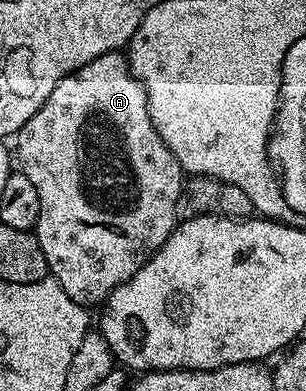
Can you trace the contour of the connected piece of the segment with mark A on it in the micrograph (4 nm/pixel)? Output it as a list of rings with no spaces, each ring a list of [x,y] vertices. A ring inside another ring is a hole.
[[[122,51],[106,52],[101,54],[101,58],[93,58],[93,62],[89,62],[65,78],[61,78],[61,82],[57,82],[53,94],[49,94],[49,98],[45,100],[45,106],[41,106],[41,110],[37,110],[37,114],[33,114],[33,118],[29,118],[29,122],[25,122],[25,126],[17,133],[18,140],[18,167],[32,180],[33,186],[37,186],[37,195],[41,198],[41,214],[33,231],[41,242],[41,250],[45,250],[48,273],[58,282],[61,290],[65,290],[65,294],[69,294],[69,298],[73,298],[73,302],[84,306],[102,305],[108,294],[118,284],[124,284],[126,280],[133,278],[133,274],[137,274],[137,270],[141,270],[141,266],[149,259],[151,253],[157,251],[166,242],[177,223],[175,218],[177,198],[185,195],[183,167],[179,165],[177,158],[173,158],[169,146],[165,146],[165,142],[161,142],[161,134],[157,134],[157,130],[149,118],[145,90],[139,79],[132,74],[131,67],[127,65],[126,55]]]

